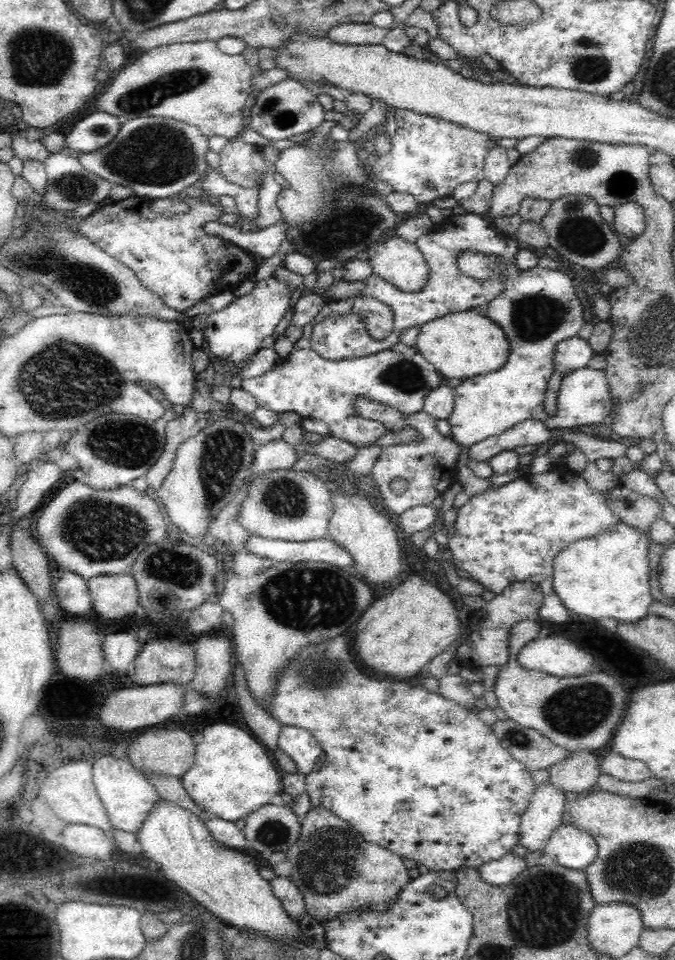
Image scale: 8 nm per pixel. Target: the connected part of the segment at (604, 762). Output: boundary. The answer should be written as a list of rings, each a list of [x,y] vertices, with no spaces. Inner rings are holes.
[[[613,750],[601,753],[600,764],[602,773],[624,782],[644,782],[644,780],[654,777],[652,772],[646,768],[646,764],[624,758]]]

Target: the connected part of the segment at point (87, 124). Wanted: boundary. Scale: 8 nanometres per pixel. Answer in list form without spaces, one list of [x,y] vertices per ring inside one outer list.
[[[88,109],[82,120],[74,123],[66,134],[66,147],[76,152],[92,152],[104,148],[120,130],[121,124],[112,115]]]

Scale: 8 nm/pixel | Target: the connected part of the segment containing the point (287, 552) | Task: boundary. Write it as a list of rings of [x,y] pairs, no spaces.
[[[249,535],[250,538],[237,538],[236,544],[258,555],[276,562],[328,562],[334,566],[352,567],[352,556],[334,543],[331,536],[306,542],[290,542],[282,539],[264,538]]]

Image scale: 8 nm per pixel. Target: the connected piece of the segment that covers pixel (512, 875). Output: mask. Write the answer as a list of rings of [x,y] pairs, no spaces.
[[[504,854],[497,860],[482,863],[477,869],[480,878],[492,886],[504,886],[510,884],[524,869],[525,862],[522,858]]]

